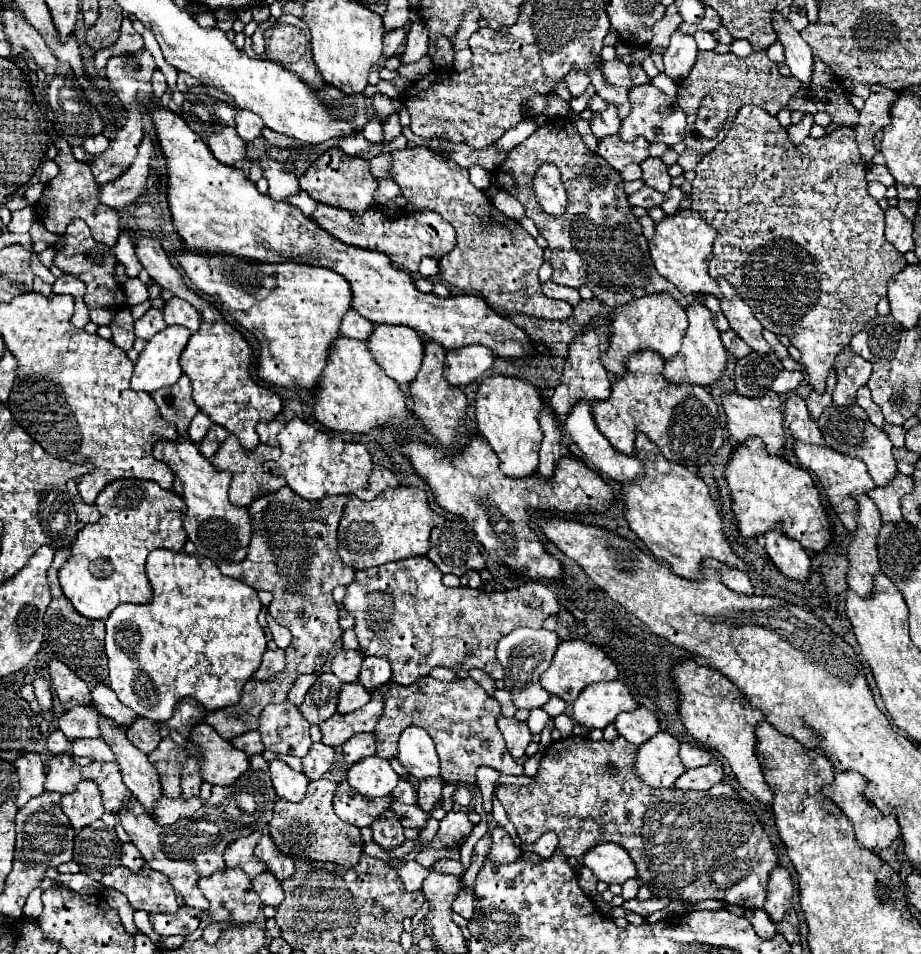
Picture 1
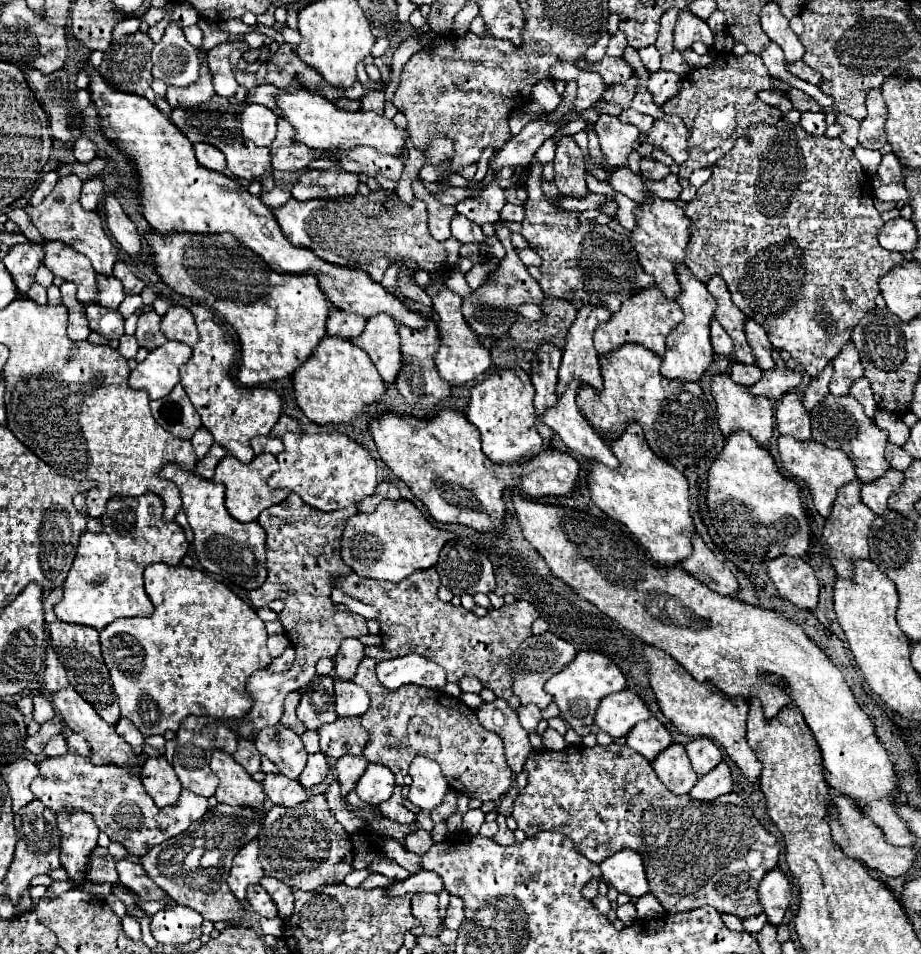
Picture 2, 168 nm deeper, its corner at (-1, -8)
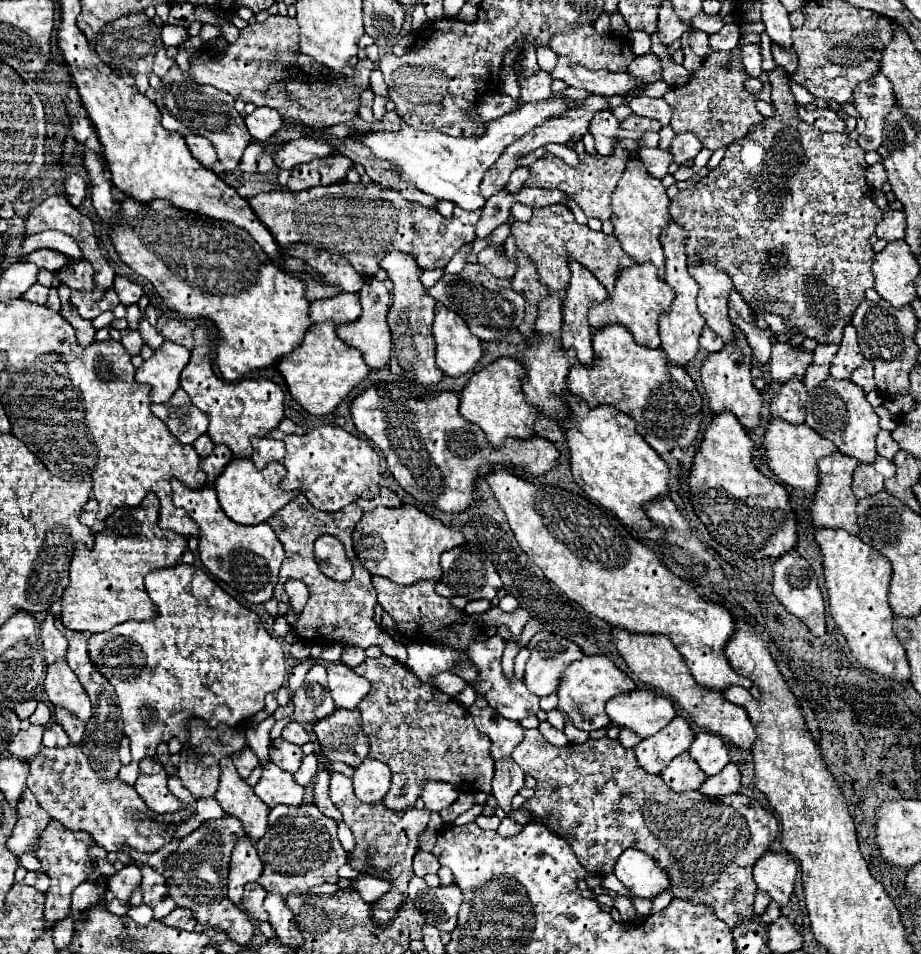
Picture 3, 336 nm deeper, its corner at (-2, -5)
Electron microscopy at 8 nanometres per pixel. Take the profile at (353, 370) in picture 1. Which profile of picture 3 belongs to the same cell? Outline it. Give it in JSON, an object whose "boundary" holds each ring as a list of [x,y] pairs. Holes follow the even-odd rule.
{"boundary":[[[312,324],[304,334],[300,346],[276,362],[278,372],[284,376],[290,396],[310,414],[324,416],[332,412],[354,386],[358,386],[370,372],[362,354],[352,346],[346,346],[334,330],[334,324]]]}

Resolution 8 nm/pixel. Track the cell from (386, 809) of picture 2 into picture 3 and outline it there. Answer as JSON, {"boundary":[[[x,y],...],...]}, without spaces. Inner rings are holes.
{"boundary":[[[388,656],[366,658],[358,668],[354,668],[354,672],[364,676],[372,684],[370,692],[358,704],[358,710],[362,714],[363,730],[370,738],[368,756],[384,762],[392,772],[390,792],[384,796],[384,804],[390,810],[404,810],[412,806],[420,796],[422,784],[428,780],[448,782],[456,790],[468,794],[492,794],[490,782],[494,778],[494,760],[490,756],[490,738],[476,730],[474,720],[464,706],[460,706],[454,698],[446,696],[434,686],[422,684],[422,680],[418,680],[418,676],[414,676],[404,664],[390,660]]]}

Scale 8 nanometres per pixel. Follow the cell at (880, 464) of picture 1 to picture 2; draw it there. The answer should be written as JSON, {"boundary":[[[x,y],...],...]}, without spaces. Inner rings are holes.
{"boundary":[[[827,395],[813,411],[811,411],[811,431],[813,439],[817,443],[823,443],[827,447],[835,447],[845,451],[845,455],[853,461],[857,477],[863,483],[877,481],[887,469],[889,463],[885,459],[885,447],[887,447],[887,433],[881,431],[865,413],[861,403],[853,399],[851,395],[845,397],[833,397]]]}

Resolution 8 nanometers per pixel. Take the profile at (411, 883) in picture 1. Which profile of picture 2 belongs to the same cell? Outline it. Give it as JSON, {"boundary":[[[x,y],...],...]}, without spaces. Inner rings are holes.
{"boundary":[[[415,893],[411,897],[411,909],[413,915],[421,921],[427,935],[439,935],[439,915],[437,915],[437,895],[433,893]]]}

